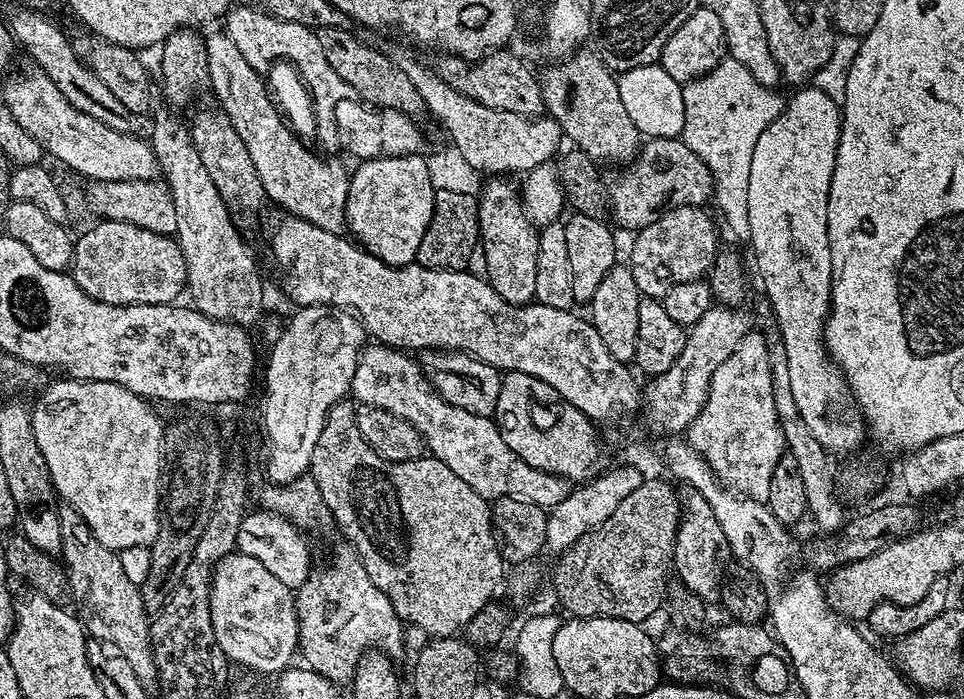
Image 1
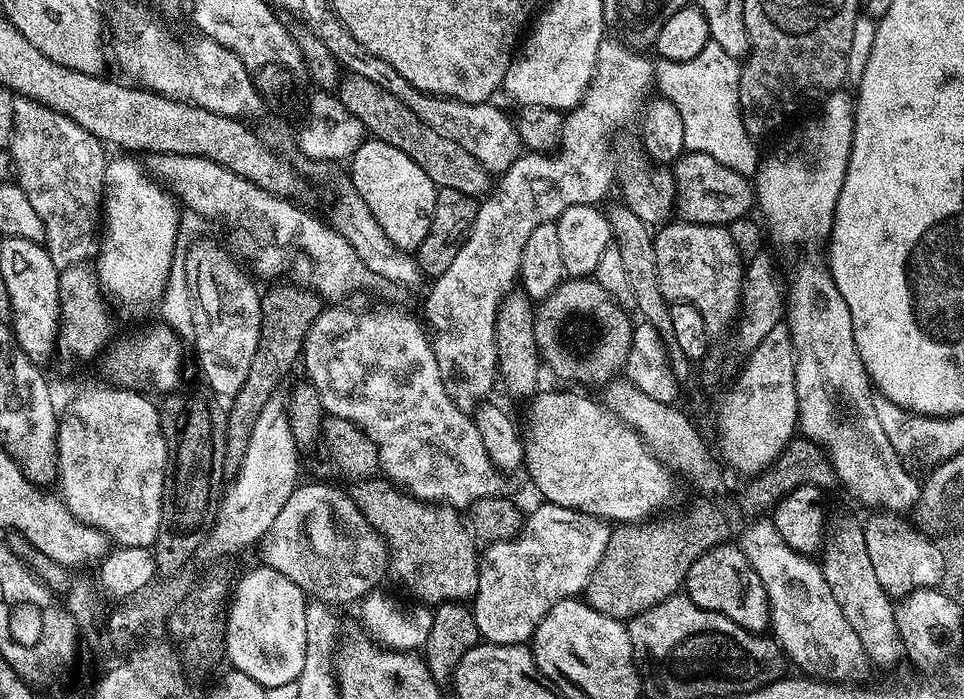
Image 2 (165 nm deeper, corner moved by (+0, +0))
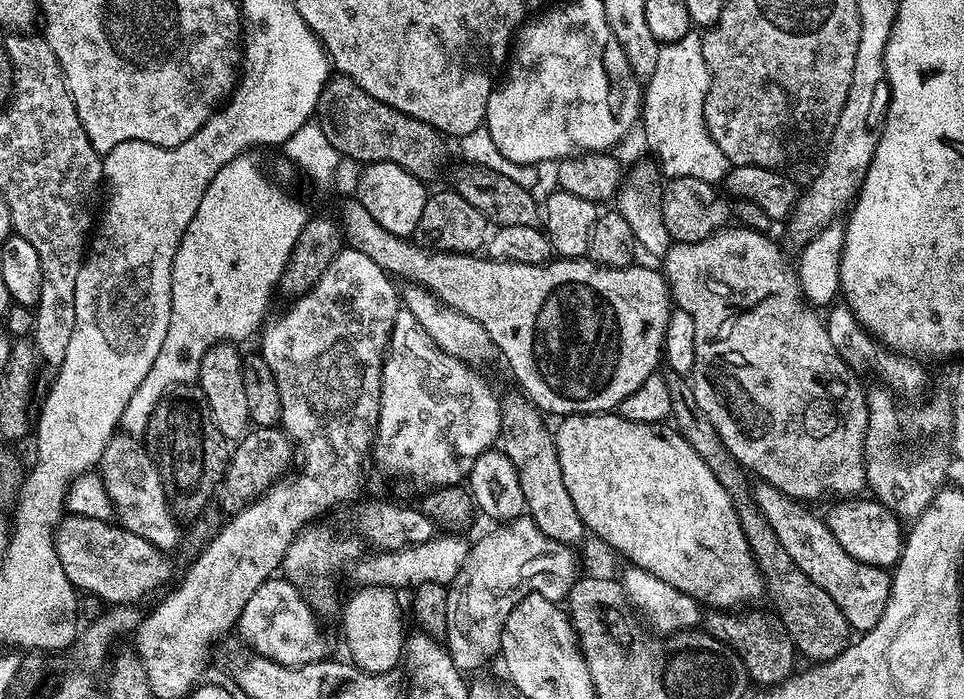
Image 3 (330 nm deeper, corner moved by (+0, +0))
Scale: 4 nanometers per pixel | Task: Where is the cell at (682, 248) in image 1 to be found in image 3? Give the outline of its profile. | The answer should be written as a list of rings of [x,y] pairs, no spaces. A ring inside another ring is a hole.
[[[725,226],[719,232],[702,238],[702,242],[673,243],[662,257],[664,279],[668,281],[668,291],[675,307],[686,310],[690,318],[694,318],[694,370],[690,377],[690,387],[700,409],[706,418],[716,427],[726,450],[732,458],[740,463],[753,477],[763,483],[773,484],[779,492],[792,497],[797,502],[809,502],[824,496],[827,492],[837,492],[837,497],[852,498],[865,491],[864,478],[864,435],[868,432],[868,398],[866,388],[860,385],[861,377],[842,362],[838,350],[834,350],[834,342],[830,342],[825,321],[820,320],[811,307],[806,306],[800,294],[800,282],[795,271],[784,265],[780,248],[772,241],[771,235],[755,232],[739,226]]]

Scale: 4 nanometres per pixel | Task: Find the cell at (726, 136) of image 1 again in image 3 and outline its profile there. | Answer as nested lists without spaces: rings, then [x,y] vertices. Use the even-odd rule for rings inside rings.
[[[693,30],[673,44],[661,44],[658,66],[642,92],[644,140],[658,159],[659,171],[668,178],[698,178],[707,184],[723,181],[730,171],[726,154],[718,150],[708,132],[704,103],[710,86],[706,58],[702,58],[702,36]]]

